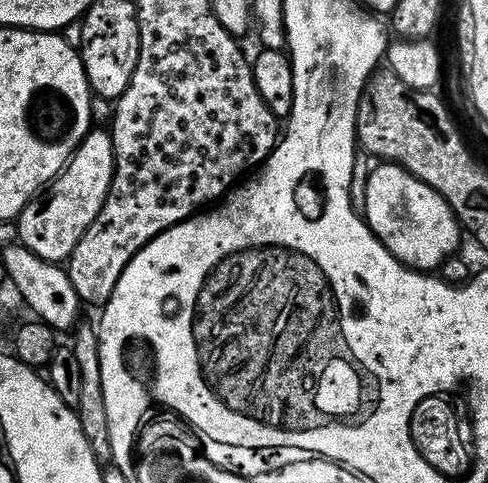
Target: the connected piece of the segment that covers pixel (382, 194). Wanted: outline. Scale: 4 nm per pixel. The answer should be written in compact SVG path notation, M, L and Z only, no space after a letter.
M377 163L365 181L363 216L370 231L395 255L395 259L410 269L433 271L454 256L461 245L463 226L453 209L427 183L411 175L396 163Z

